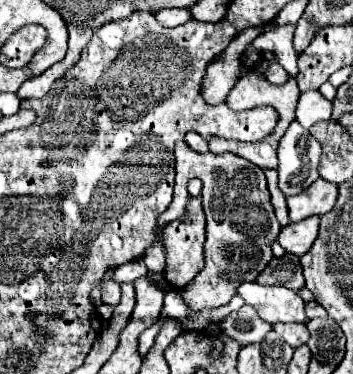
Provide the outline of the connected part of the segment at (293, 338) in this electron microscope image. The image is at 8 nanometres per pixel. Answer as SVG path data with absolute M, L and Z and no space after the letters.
M276 323L276 325L274 325L274 331L276 331L292 349L304 345L304 343L308 341L308 337L310 337L310 333L308 333L308 329L306 329L304 323Z

